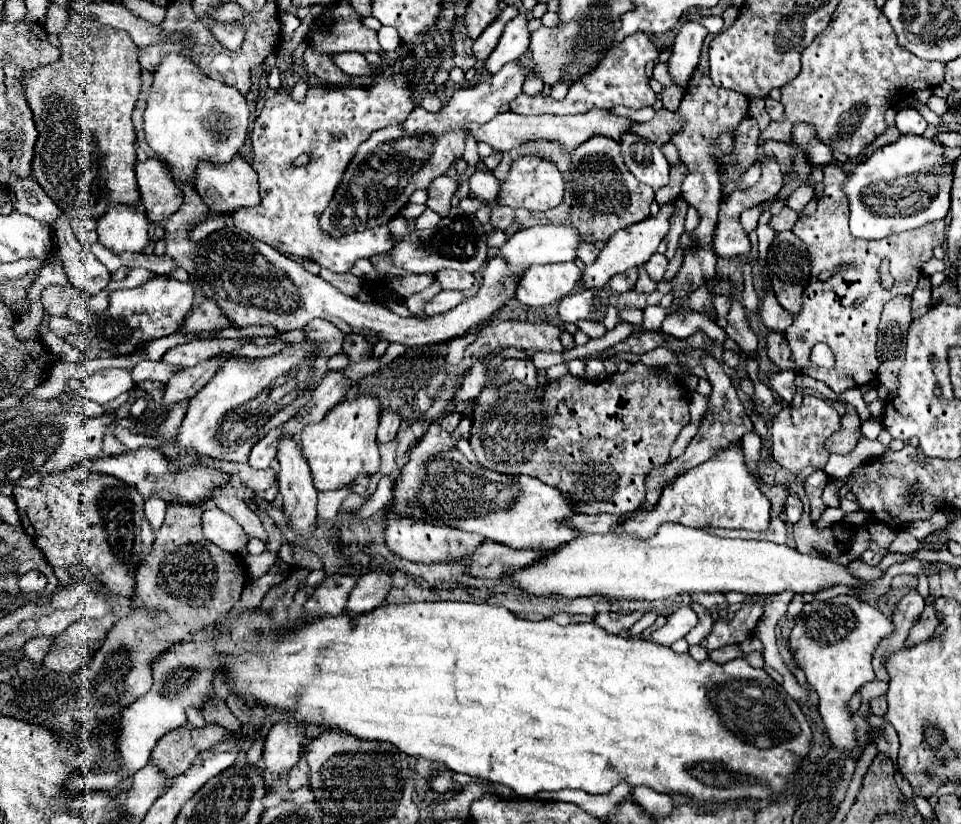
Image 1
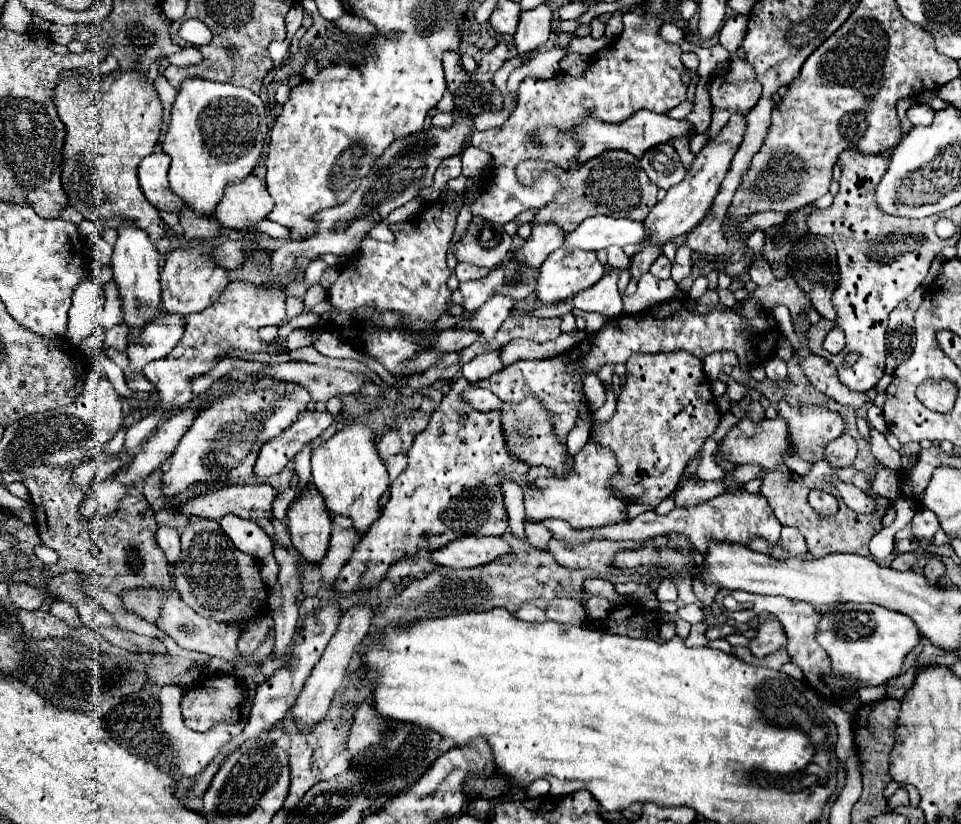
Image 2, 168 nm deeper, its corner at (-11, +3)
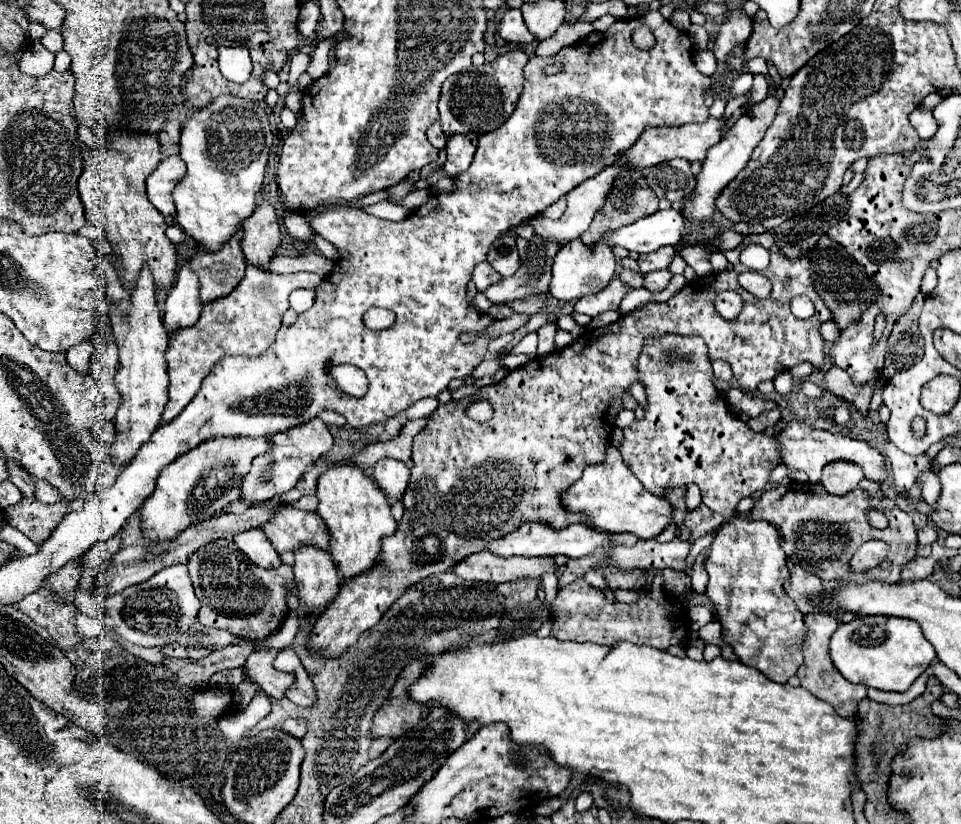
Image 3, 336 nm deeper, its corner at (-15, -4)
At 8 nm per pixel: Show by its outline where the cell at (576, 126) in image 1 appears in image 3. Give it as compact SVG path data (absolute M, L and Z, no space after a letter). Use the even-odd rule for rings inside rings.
M710 118L704 124L686 124L682 128L648 128L640 140L636 140L636 144L632 148L628 148L628 152L624 152L618 162L626 162L632 168L648 168L648 166L656 166L662 162L668 162L672 158L684 158L688 162L704 162L706 158L706 150L710 146L714 146L720 138L722 138L722 130L728 126L728 120L722 118Z

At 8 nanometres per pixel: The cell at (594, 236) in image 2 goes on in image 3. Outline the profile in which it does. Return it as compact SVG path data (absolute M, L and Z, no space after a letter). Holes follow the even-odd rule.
M658 210L652 216L610 232L606 238L602 238L602 242L608 246L622 246L632 252L646 254L662 246L676 246L686 226L688 220L678 210Z

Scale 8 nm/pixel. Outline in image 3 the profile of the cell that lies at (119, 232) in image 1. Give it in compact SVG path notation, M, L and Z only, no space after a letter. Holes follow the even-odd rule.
M144 266L138 278L136 288L130 296L132 310L128 316L120 316L116 308L112 308L112 330L120 350L120 368L116 374L116 386L122 396L114 426L116 426L116 440L110 446L110 456L114 466L126 466L142 444L146 444L152 432L160 426L160 416L164 404L168 402L168 376L166 376L166 358L164 352L168 348L168 332L162 326L160 312L156 306L156 288L150 270Z

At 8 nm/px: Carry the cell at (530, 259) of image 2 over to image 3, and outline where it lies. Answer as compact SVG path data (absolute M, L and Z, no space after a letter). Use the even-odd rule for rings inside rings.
M614 164L614 166L604 168L604 172L596 174L594 178L586 180L584 184L576 186L574 190L570 190L570 192L566 194L568 208L566 208L564 216L562 216L560 220L548 220L548 218L544 218L544 216L536 216L536 218L532 218L530 224L534 226L534 232L536 232L538 236L542 236L542 238L552 238L552 240L560 242L562 246L568 244L568 242L574 240L574 238L580 238L580 234L590 226L594 214L604 206L604 200L606 200L608 192L612 190L614 182L616 182L620 176L624 176L624 172L628 172L628 170L630 170L630 168L628 168L626 164Z

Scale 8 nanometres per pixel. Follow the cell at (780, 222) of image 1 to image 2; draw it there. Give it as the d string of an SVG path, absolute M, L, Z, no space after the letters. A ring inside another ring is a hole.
M766 211L766 213L756 213L752 215L750 219L746 219L742 225L740 225L740 231L742 233L752 233L756 229L768 229L768 227L774 227L774 225L780 225L784 223L788 217L792 217L792 213L776 213L776 211Z

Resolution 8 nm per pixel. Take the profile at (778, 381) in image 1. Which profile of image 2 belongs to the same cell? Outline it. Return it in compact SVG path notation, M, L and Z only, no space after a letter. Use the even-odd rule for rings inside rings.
M772 355L772 357L764 363L764 369L766 369L768 379L772 379L772 381L786 381L786 379L788 379L786 363L784 363L780 357L776 357L776 355Z

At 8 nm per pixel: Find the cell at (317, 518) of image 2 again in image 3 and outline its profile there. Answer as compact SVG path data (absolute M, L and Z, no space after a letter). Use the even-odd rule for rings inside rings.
M304 546L296 552L294 576L298 600L304 604L308 616L314 614L312 610L326 608L340 590L338 572L330 554L314 546Z

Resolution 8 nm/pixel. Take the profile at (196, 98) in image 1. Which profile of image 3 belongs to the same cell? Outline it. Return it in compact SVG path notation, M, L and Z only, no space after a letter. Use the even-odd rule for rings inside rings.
M220 96L206 108L198 110L188 122L184 122L180 134L180 158L186 162L188 172L174 190L176 222L206 252L216 252L222 248L222 244L226 244L240 230L242 220L254 212L256 194L260 192L264 180L264 168L272 140L274 134L270 130L264 108L256 102L248 102L236 96Z

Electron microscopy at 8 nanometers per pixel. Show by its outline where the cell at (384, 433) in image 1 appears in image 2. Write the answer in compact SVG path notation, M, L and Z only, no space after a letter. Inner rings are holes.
M386 429L386 433L382 435L380 443L378 443L378 453L380 457L386 461L390 455L402 453L402 437L396 429Z

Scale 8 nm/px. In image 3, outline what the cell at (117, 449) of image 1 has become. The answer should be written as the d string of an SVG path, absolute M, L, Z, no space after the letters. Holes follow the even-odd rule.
M22 498L20 504L12 504L4 510L4 518L10 526L18 528L36 546L40 546L60 524L62 516L72 510L68 504L68 500L60 500L56 504L40 504L36 498Z

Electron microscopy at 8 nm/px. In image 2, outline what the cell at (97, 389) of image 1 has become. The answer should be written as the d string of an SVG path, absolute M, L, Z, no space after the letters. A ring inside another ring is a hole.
M160 315L150 321L140 333L140 343L132 343L126 349L130 369L134 373L140 373L150 361L168 355L172 347L180 341L184 333L184 323L186 321L178 315Z

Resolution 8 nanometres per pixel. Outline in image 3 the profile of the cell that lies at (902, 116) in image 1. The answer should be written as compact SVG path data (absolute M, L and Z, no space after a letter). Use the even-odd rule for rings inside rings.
M916 108L910 114L910 124L916 128L916 132L922 140L930 140L936 134L936 128L938 128L932 112L924 110L924 108Z

